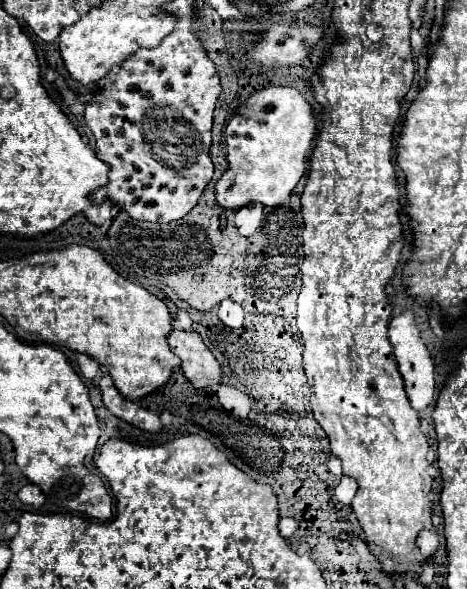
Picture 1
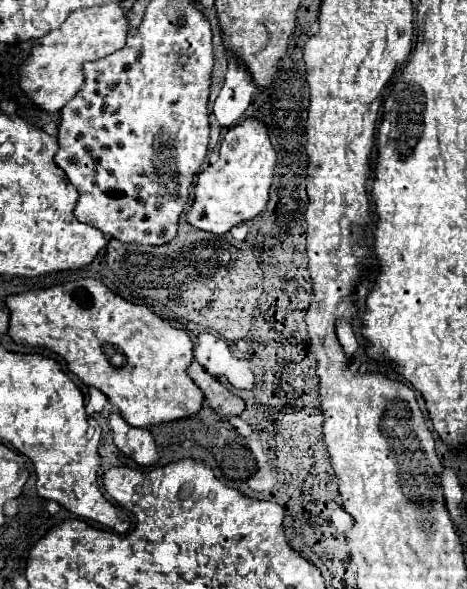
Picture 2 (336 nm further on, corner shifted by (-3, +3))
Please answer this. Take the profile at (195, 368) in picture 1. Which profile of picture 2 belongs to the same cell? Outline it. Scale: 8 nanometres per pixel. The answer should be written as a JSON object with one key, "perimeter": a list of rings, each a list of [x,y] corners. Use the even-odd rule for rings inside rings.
{"perimeter":[[[193,362],[187,370],[187,374],[193,378],[193,382],[203,390],[209,406],[223,418],[239,416],[245,410],[245,402],[237,396],[233,396],[219,380],[209,376],[197,362]]]}

